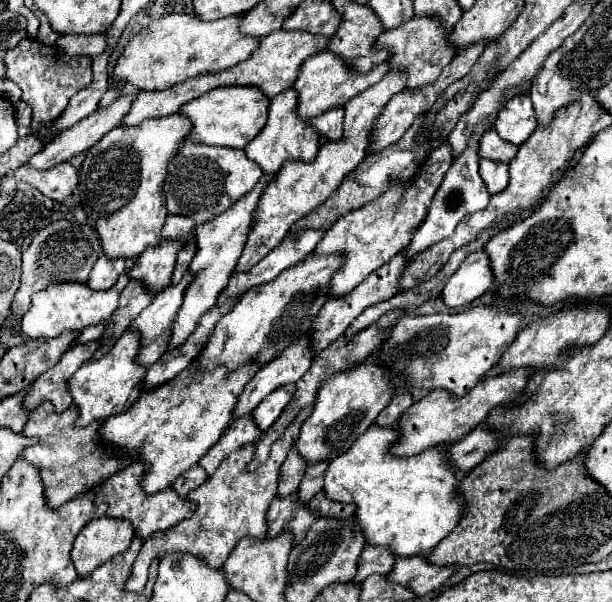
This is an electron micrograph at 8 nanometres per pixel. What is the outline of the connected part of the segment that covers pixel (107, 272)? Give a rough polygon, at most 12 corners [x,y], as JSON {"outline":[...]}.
{"outline":[[101,253],[87,285],[111,289],[125,261]]}

